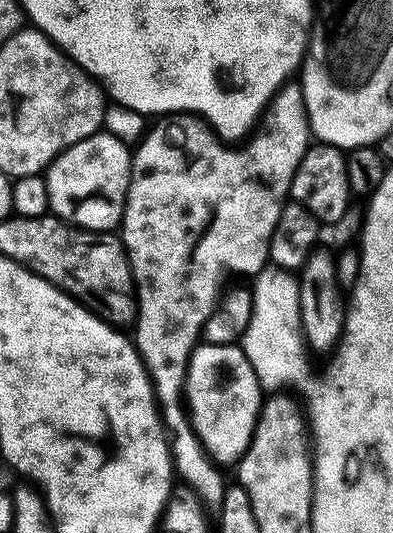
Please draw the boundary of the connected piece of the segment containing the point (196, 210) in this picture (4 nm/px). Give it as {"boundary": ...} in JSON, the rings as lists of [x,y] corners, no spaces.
{"boundary":[[[297,80],[286,82],[274,94],[259,119],[255,133],[244,144],[226,144],[217,130],[196,114],[182,112],[172,120],[162,122],[165,122],[162,126],[154,130],[152,127],[132,151],[133,167],[129,173],[129,191],[119,237],[125,244],[125,255],[129,257],[133,289],[137,296],[135,345],[149,374],[149,383],[153,385],[153,396],[169,440],[176,477],[195,491],[206,511],[217,512],[223,504],[227,482],[221,479],[218,463],[205,453],[205,447],[197,439],[192,421],[187,417],[186,407],[182,405],[185,373],[193,347],[202,337],[204,324],[219,305],[219,295],[223,290],[221,276],[225,270],[255,276],[269,262],[271,236],[275,232],[279,212],[290,197],[295,172],[311,145],[311,131],[301,83]]]}

